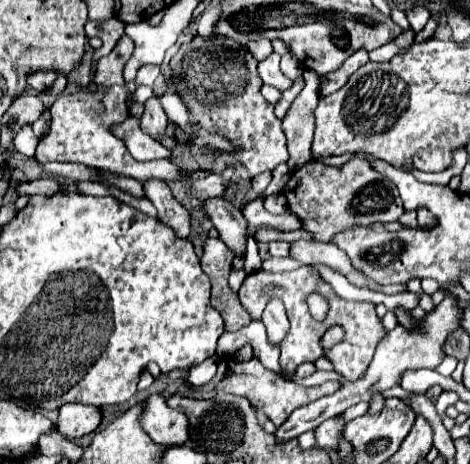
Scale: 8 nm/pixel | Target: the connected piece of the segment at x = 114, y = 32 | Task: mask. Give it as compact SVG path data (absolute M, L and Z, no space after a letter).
M113 17L113 19L103 21L103 23L87 21L85 31L87 31L87 37L101 37L103 39L103 47L97 51L97 55L105 57L105 55L109 55L113 51L113 47L121 39L121 35L125 31L125 25L117 17Z

